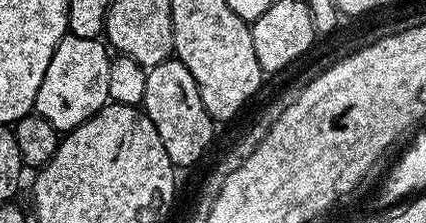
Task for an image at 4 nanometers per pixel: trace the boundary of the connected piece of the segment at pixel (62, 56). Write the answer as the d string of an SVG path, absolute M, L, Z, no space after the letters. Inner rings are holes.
M66 35L53 50L53 59L45 78L41 78L41 90L37 90L34 111L45 118L60 133L66 134L72 128L81 126L91 116L96 116L109 100L109 70L112 57L102 39L90 40Z

